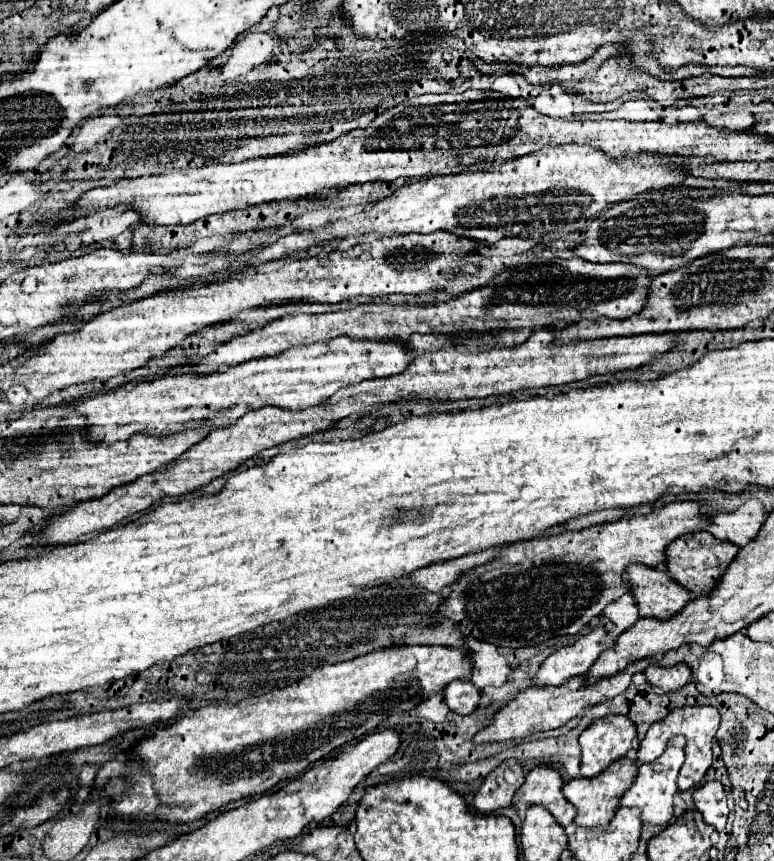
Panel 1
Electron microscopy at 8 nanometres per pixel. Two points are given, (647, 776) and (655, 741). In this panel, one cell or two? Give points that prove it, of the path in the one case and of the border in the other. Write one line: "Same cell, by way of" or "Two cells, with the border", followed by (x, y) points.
Two cells, with the border (639, 763), (653, 762), (656, 758), (659, 758), (659, 755), (664, 753), (672, 736), (682, 736)

